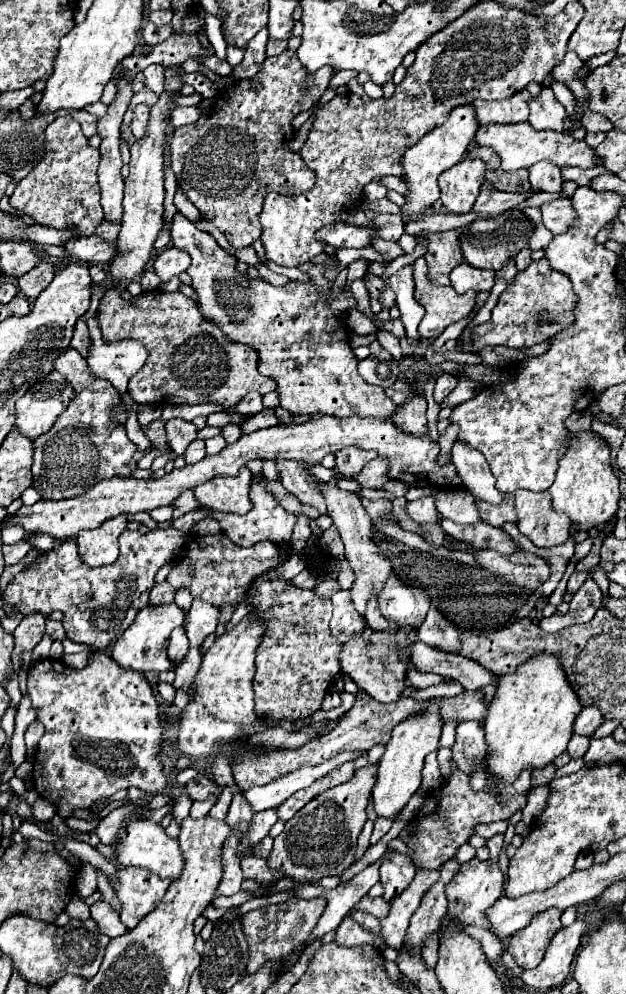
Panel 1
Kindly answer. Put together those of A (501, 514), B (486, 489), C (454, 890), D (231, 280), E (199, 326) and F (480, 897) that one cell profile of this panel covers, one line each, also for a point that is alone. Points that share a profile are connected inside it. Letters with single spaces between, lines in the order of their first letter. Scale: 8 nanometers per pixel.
A
B
C F
D
E

